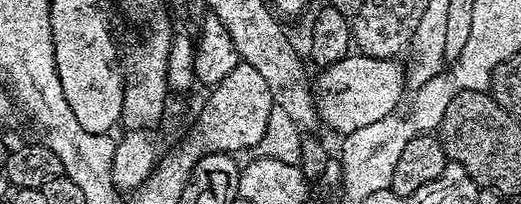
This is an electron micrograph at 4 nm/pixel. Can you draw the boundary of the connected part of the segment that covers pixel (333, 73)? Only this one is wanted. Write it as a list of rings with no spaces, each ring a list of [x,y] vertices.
[[[350,53],[346,57],[343,57],[338,63],[334,63],[332,65],[325,66],[319,73],[321,73],[318,77],[318,81],[315,80],[315,88],[316,88],[316,105],[317,105],[317,116],[319,120],[324,124],[324,122],[334,131],[338,132],[339,136],[344,136],[346,134],[352,134],[360,127],[366,127],[367,124],[378,123],[379,119],[384,119],[386,115],[395,112],[399,105],[398,103],[402,99],[403,93],[406,93],[407,86],[407,78],[405,68],[400,64],[397,60],[393,58],[377,58],[372,56],[366,56],[361,53]]]

